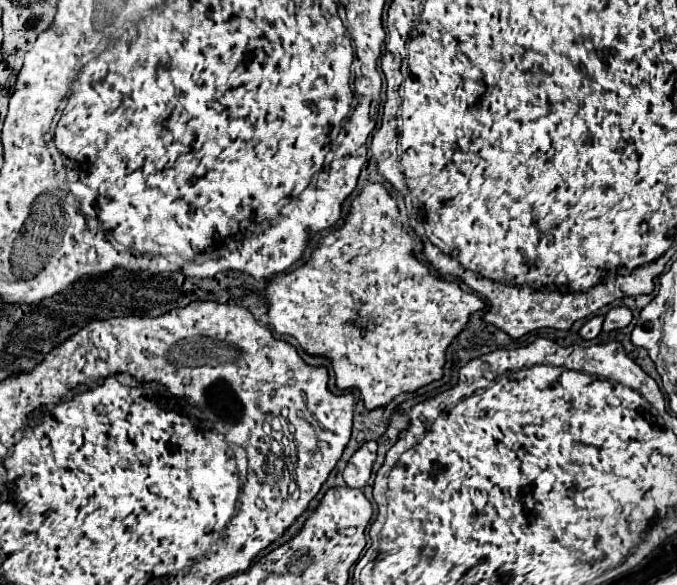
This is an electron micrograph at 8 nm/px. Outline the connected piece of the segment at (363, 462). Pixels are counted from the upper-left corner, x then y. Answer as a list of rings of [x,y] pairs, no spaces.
[[[367,440],[347,462],[345,470],[343,470],[343,478],[345,484],[349,488],[363,488],[371,476],[371,468],[373,462],[377,458],[377,442],[375,440]]]

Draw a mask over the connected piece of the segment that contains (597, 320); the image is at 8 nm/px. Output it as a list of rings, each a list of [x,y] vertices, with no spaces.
[[[593,316],[591,320],[587,320],[585,324],[583,324],[583,328],[579,330],[579,334],[583,336],[583,338],[595,338],[599,332],[601,332],[601,326],[603,326],[603,316]]]

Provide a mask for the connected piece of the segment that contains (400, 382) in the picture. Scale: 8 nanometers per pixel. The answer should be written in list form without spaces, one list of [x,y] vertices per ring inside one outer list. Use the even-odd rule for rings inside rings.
[[[367,184],[363,188],[363,192],[353,198],[349,214],[345,216],[343,224],[339,228],[333,228],[317,246],[317,250],[313,252],[311,260],[305,262],[303,266],[299,266],[297,270],[273,278],[267,286],[267,298],[269,298],[269,324],[275,332],[279,334],[291,334],[299,340],[299,344],[309,352],[309,354],[319,354],[325,356],[335,372],[335,380],[339,388],[347,388],[347,390],[359,390],[359,396],[363,398],[367,410],[377,408],[377,406],[385,406],[391,398],[395,398],[401,392],[413,392],[433,380],[439,380],[443,376],[443,366],[446,362],[445,348],[451,344],[451,340],[465,328],[467,318],[471,312],[477,312],[483,308],[483,300],[471,292],[465,292],[459,288],[457,282],[449,282],[449,280],[439,280],[437,276],[433,276],[427,265],[421,264],[415,256],[411,258],[411,250],[413,250],[413,242],[411,238],[403,232],[403,220],[399,216],[399,208],[395,204],[395,200],[391,198],[391,194],[381,186],[381,184]]]

